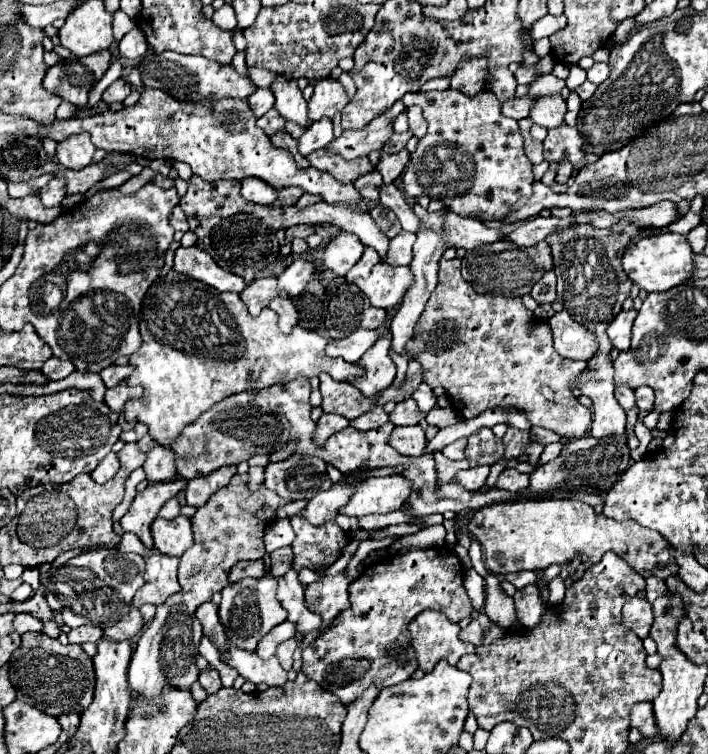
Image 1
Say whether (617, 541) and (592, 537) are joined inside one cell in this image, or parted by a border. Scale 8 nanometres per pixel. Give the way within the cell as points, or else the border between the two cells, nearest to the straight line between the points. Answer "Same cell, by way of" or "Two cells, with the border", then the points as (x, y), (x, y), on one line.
Same cell, by way of (607, 534)

